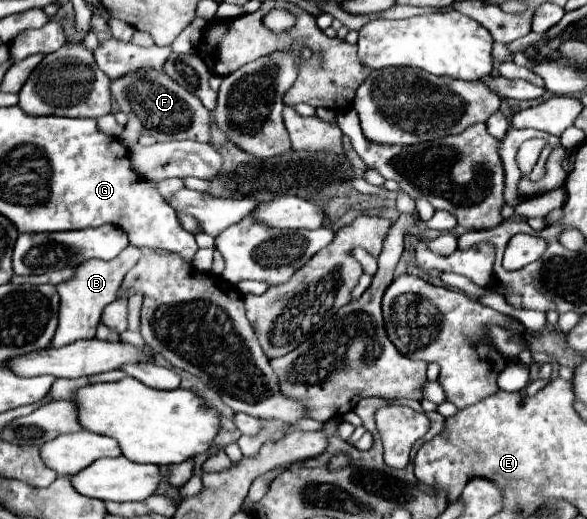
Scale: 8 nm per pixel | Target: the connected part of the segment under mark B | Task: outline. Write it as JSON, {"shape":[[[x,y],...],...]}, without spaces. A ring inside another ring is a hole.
{"shape":[[[127,246],[117,258],[103,262],[103,260],[87,260],[85,264],[77,266],[75,278],[61,282],[57,286],[57,292],[61,296],[61,306],[59,306],[59,324],[57,332],[49,344],[49,348],[59,348],[65,344],[71,344],[75,340],[87,340],[95,336],[95,328],[101,320],[103,308],[117,298],[117,288],[121,286],[123,276],[139,262],[141,250],[135,246]]]}

